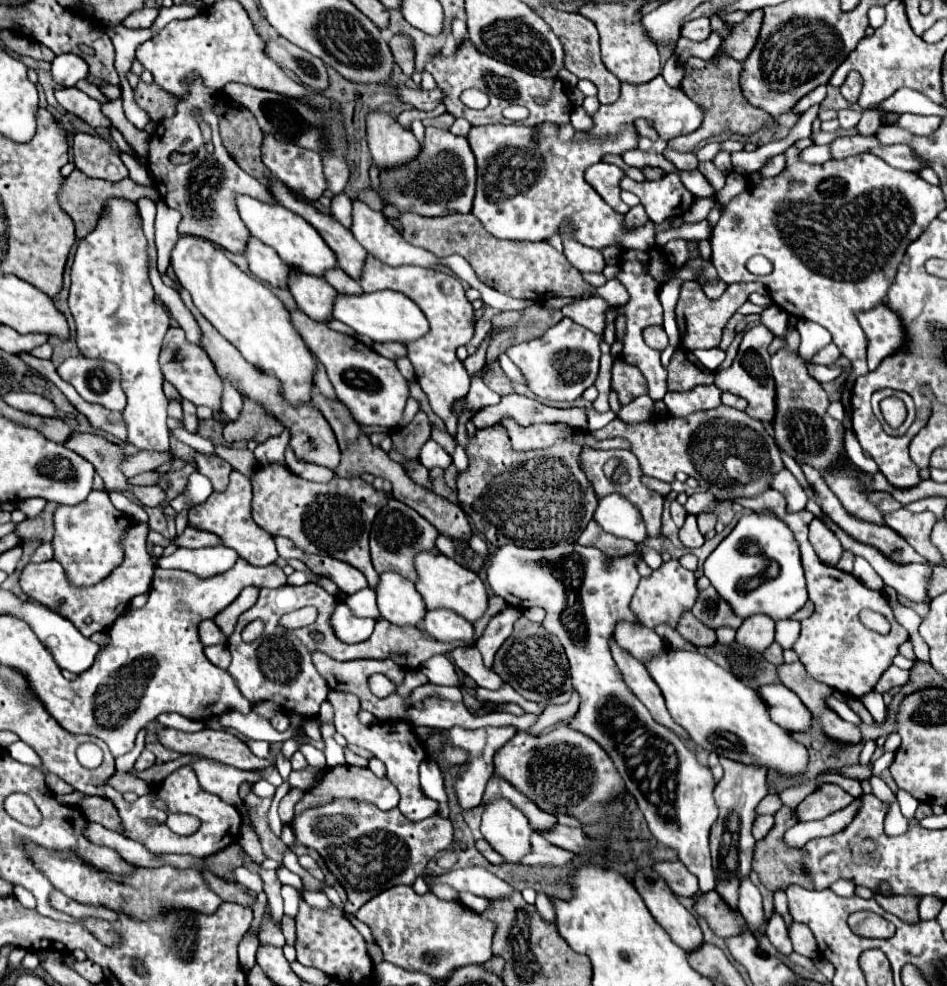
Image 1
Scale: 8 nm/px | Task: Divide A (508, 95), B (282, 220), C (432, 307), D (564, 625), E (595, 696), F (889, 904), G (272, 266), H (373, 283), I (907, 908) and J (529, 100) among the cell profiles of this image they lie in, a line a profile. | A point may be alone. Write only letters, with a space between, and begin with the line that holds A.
A J
B
C H
D E
F I
G

